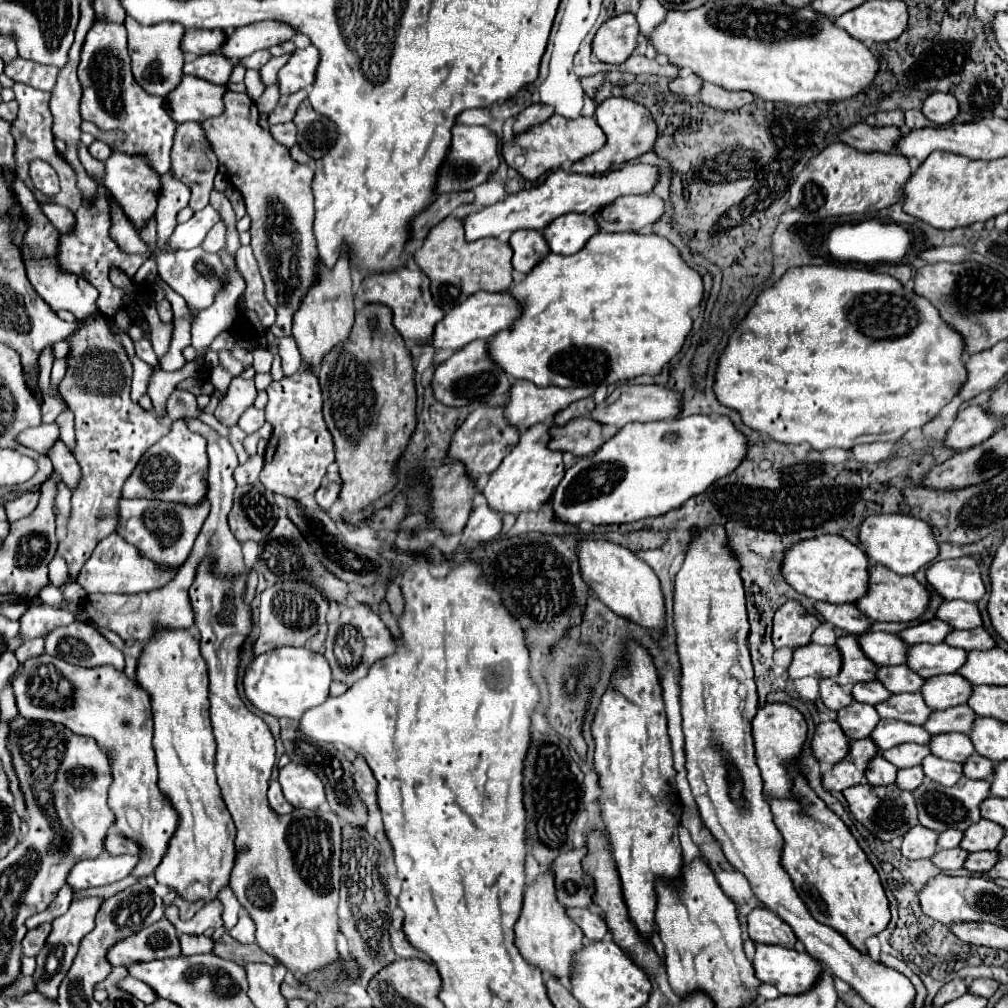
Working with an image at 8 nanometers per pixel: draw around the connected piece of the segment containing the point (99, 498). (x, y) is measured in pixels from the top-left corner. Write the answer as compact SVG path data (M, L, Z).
M101 313L89 315L85 325L71 333L67 341L67 373L59 383L59 393L75 413L73 455L81 467L81 479L73 489L67 535L57 547L71 575L69 581L59 587L61 591L75 581L77 571L81 571L85 559L93 553L93 547L115 531L121 487L129 477L129 471L137 465L137 459L169 433L169 427L161 423L153 411L146 411L139 403L131 401L131 361Z

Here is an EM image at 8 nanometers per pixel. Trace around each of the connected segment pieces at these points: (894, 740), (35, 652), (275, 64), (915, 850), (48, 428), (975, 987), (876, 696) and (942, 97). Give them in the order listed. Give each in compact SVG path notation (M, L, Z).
M881 719L869 737L881 751L901 745L905 741L927 745L931 739L931 735L923 731L923 727L911 725L911 723L897 723L893 719Z
M31 639L31 641L25 641L17 651L15 651L15 657L19 661L19 669L15 671L15 675L21 673L23 669L23 663L31 657L39 657L43 653L43 639Z
M285 55L285 57L273 57L273 59L269 59L269 63L265 63L265 65L259 69L259 77L261 77L261 81L263 81L265 87L277 83L277 73L279 73L279 69L287 63L287 59L289 59L287 55Z
M915 825L903 835L901 853L907 859L929 859L937 851L937 833Z
M56 423L42 424L39 427L25 429L15 437L17 443L21 443L25 447L31 447L31 449L43 453L43 455L55 443L55 439L59 439L59 427Z
M973 979L971 983L969 983L969 993L973 993L973 995L981 995L981 997L991 997L995 991L997 991L997 987L999 987L999 981L995 981L995 979Z
M867 681L867 683L855 683L851 689L851 697L859 703L875 705L881 703L881 699L889 699L889 691L885 691L885 687L881 687L881 683L877 681Z
M935 93L923 101L921 111L935 125L947 125L959 113L959 103L949 93Z

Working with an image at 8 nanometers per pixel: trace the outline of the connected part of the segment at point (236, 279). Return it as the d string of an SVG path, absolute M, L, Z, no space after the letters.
M223 249L221 259L225 267L231 271L227 289L219 289L215 295L215 303L200 311L191 326L191 345L199 352L199 359L210 351L211 342L223 331L230 331L239 319L236 303L245 289L245 281L241 273L235 269L235 259Z

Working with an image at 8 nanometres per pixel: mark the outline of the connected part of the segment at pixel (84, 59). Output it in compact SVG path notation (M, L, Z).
M97 19L89 29L85 45L81 49L79 81L83 87L81 97L81 117L95 123L101 131L123 131L125 139L115 143L113 151L139 155L145 163L159 175L167 173L171 167L171 147L175 123L163 109L163 97L149 95L139 87L131 73L131 57L127 53L127 31L125 25L107 19Z

